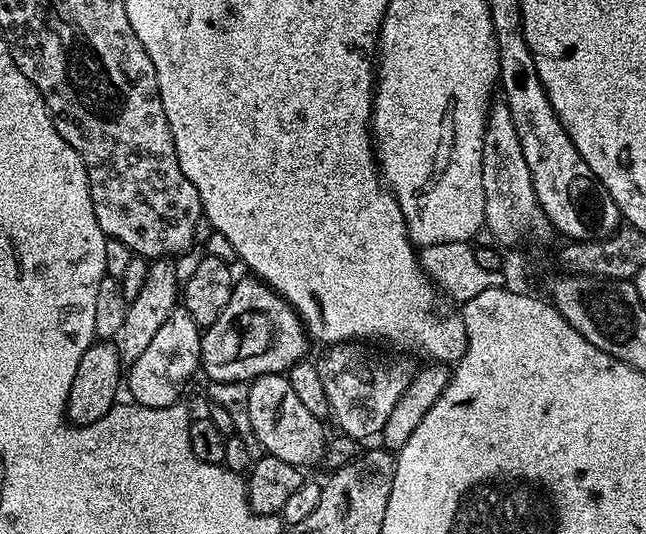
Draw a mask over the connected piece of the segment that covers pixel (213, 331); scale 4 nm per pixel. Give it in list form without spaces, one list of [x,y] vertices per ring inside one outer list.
[[[259,278],[237,279],[222,318],[203,329],[200,363],[208,380],[217,384],[251,382],[260,376],[284,374],[305,359],[309,333],[292,306]]]

